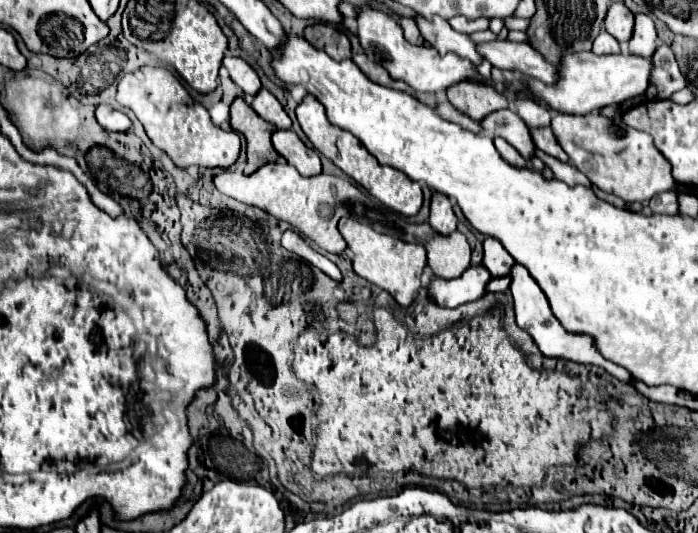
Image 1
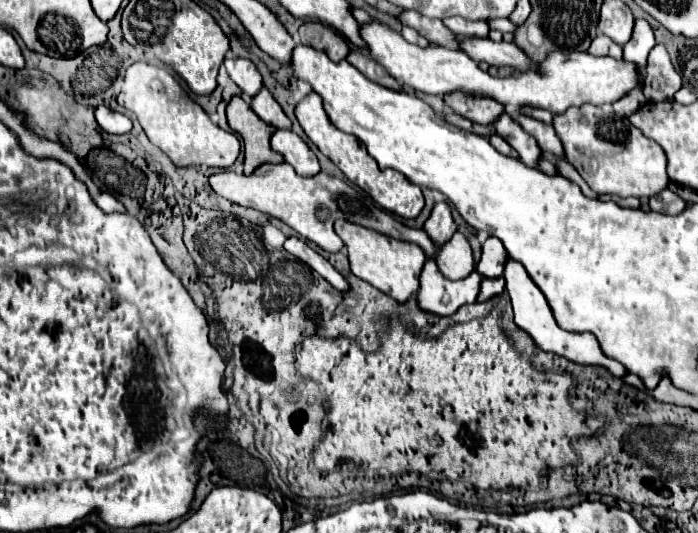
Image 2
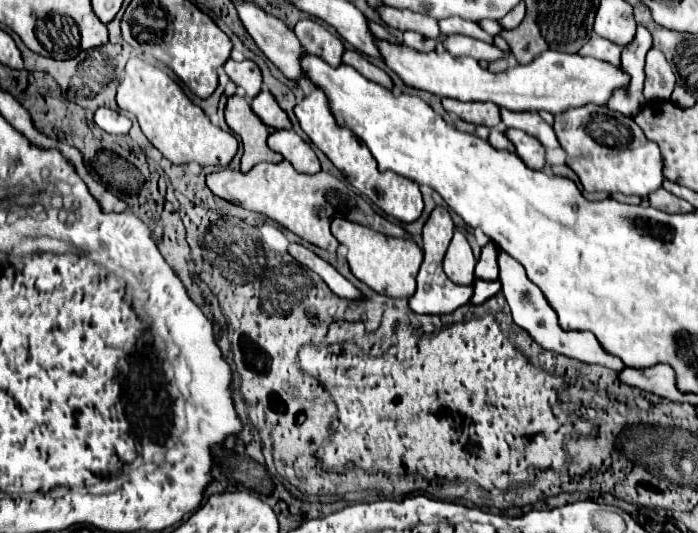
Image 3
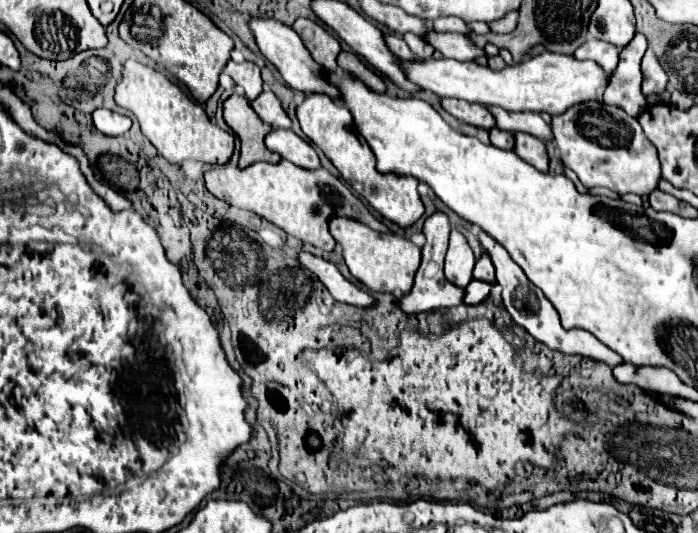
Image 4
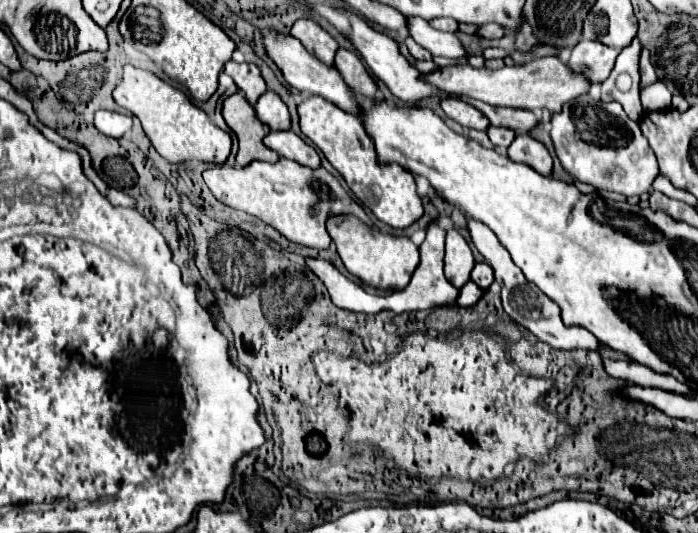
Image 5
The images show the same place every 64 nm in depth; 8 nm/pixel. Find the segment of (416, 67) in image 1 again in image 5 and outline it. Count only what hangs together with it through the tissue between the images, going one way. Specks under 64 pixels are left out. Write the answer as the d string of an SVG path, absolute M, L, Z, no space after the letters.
M544 56L532 60L522 66L504 66L502 70L490 68L472 68L470 64L444 66L432 72L422 74L426 84L450 94L450 96L468 96L474 100L482 100L492 106L510 106L522 110L548 110L560 112L562 104L588 94L592 82L584 72L574 72L560 56Z

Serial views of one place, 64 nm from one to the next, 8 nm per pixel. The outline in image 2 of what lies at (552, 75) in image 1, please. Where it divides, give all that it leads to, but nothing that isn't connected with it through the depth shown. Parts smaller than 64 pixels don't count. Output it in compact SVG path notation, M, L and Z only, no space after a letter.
M474 38L462 40L462 50L476 62L488 62L490 66L512 66L514 70L530 70L536 68L536 62L526 58L526 52L516 48L512 42L492 42L490 38Z

